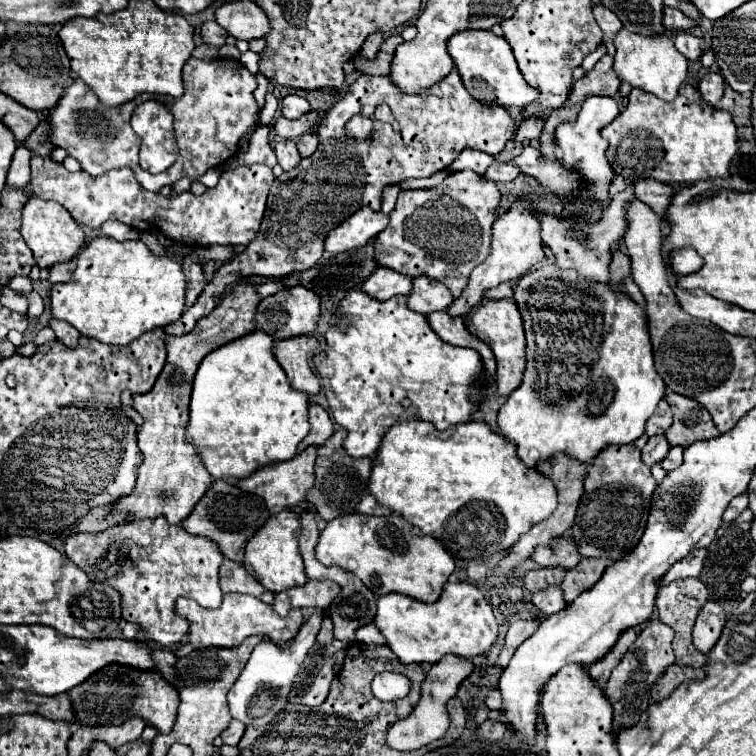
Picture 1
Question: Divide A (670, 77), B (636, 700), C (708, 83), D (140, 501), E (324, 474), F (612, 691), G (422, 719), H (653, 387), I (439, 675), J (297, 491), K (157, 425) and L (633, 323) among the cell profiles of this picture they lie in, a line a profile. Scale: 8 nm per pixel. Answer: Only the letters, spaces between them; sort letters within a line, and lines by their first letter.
A
B F
C
D K
E
G I
H L
J

